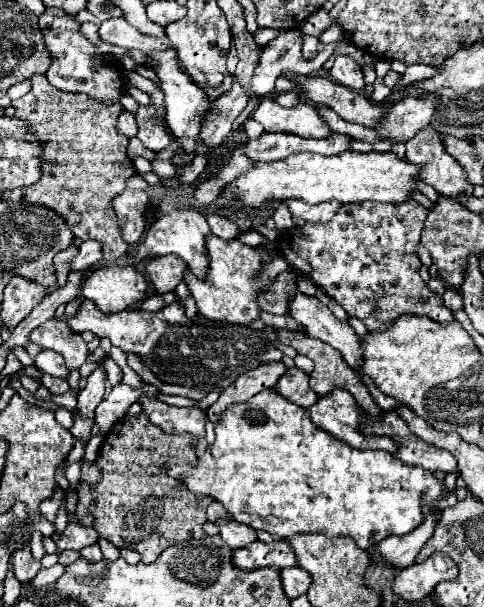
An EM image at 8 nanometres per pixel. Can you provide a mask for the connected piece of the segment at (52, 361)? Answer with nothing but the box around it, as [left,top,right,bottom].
[35,349,69,379]

